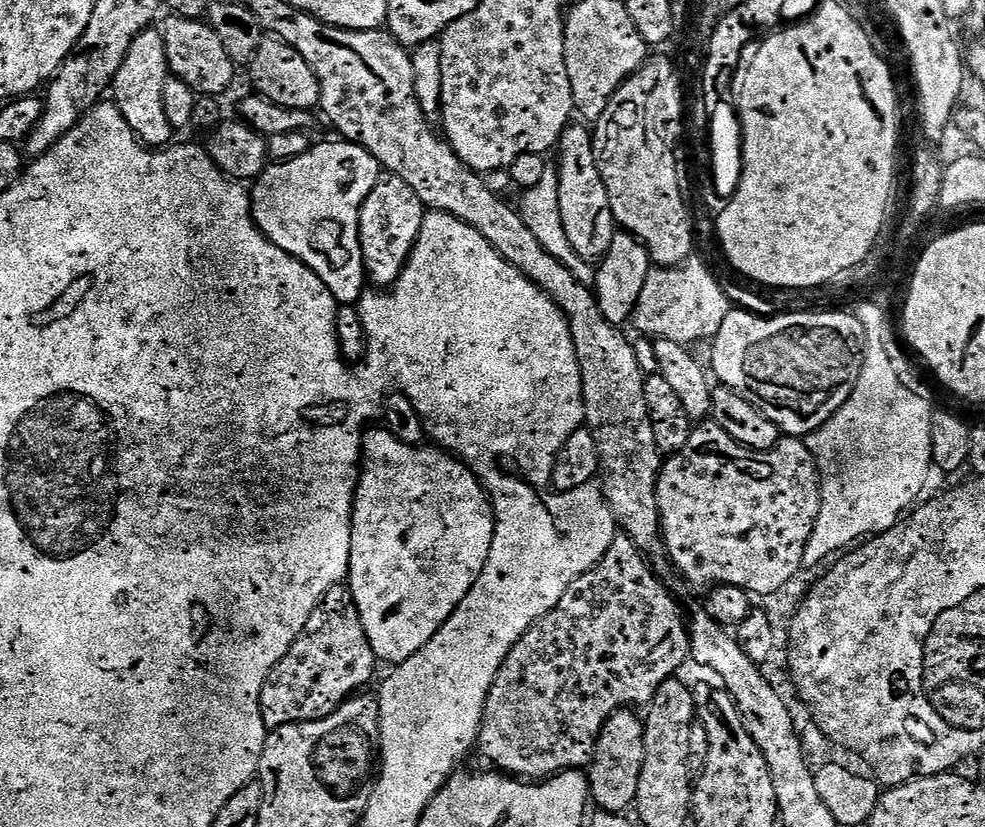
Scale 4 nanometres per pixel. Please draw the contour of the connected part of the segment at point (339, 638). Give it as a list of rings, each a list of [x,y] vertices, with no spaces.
[[[340,590],[325,592],[313,604],[294,642],[260,687],[256,696],[256,721],[268,734],[278,728],[311,721],[315,712],[323,713],[337,697],[359,685],[356,683],[364,672],[364,664],[364,646],[356,632],[347,595]]]

